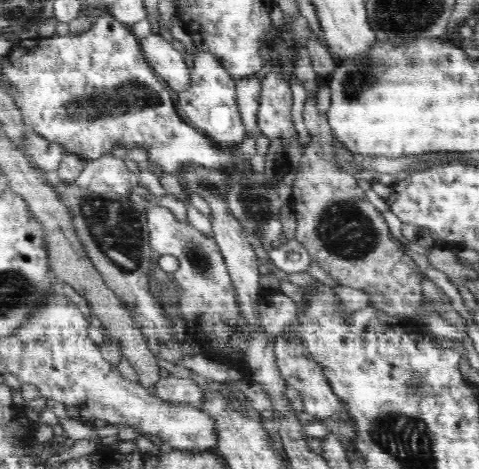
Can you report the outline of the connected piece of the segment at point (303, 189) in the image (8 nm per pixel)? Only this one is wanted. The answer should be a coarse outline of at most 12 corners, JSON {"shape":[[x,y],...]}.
{"shape":[[317,94],[292,182],[296,240],[339,284],[409,317],[426,277],[336,161]]}

